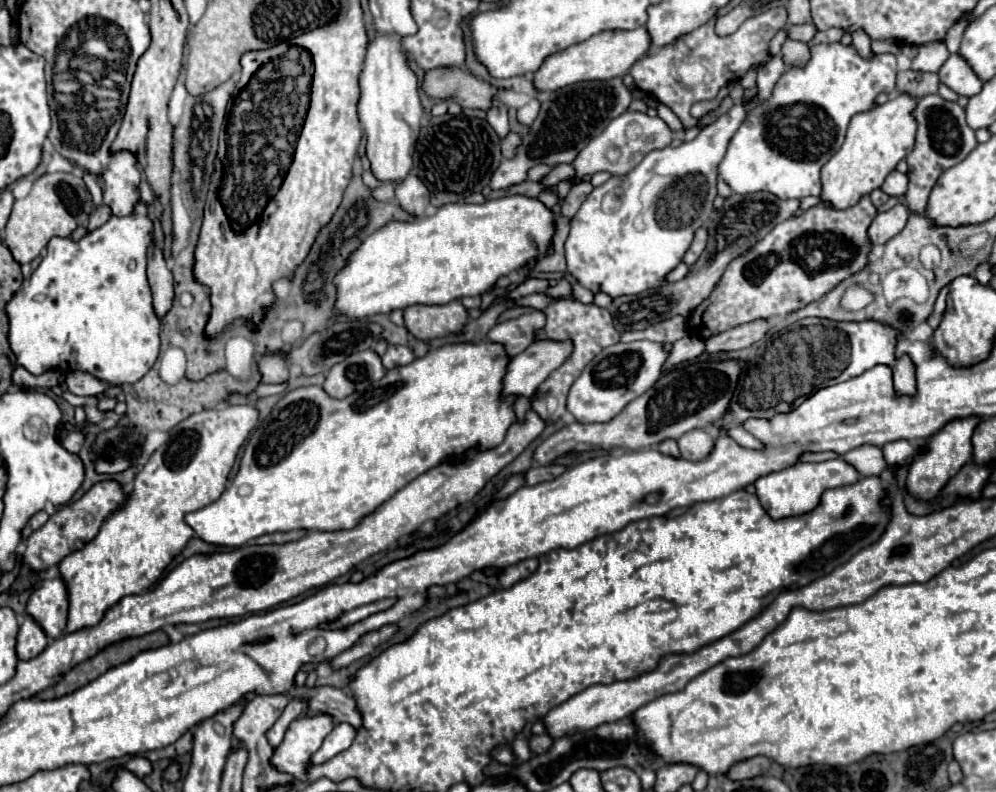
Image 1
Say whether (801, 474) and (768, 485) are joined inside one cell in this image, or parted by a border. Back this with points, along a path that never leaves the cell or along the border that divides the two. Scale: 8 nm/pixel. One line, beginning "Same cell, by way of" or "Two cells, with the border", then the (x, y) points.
Same cell, by way of (782, 476)

